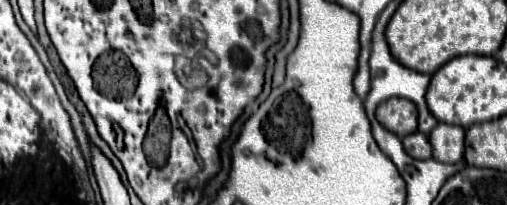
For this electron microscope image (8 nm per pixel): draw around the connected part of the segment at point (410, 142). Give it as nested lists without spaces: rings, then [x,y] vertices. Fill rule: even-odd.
[[[414,132],[414,134],[408,134],[402,142],[404,142],[404,150],[406,150],[412,158],[420,158],[420,160],[432,158],[432,146],[430,146],[426,134]]]

